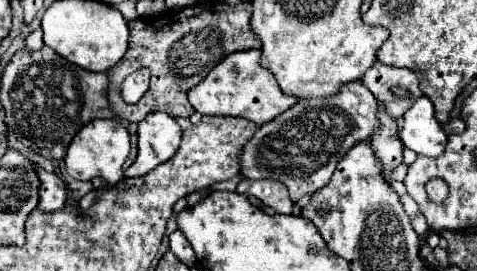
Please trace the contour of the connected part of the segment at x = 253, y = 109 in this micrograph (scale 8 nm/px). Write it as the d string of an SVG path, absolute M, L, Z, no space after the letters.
M247 49L225 57L215 69L211 69L207 79L191 89L189 103L193 105L193 109L201 115L231 115L249 119L255 125L263 125L295 105L297 97L285 95L279 89L273 73L259 65L259 57L261 49Z

